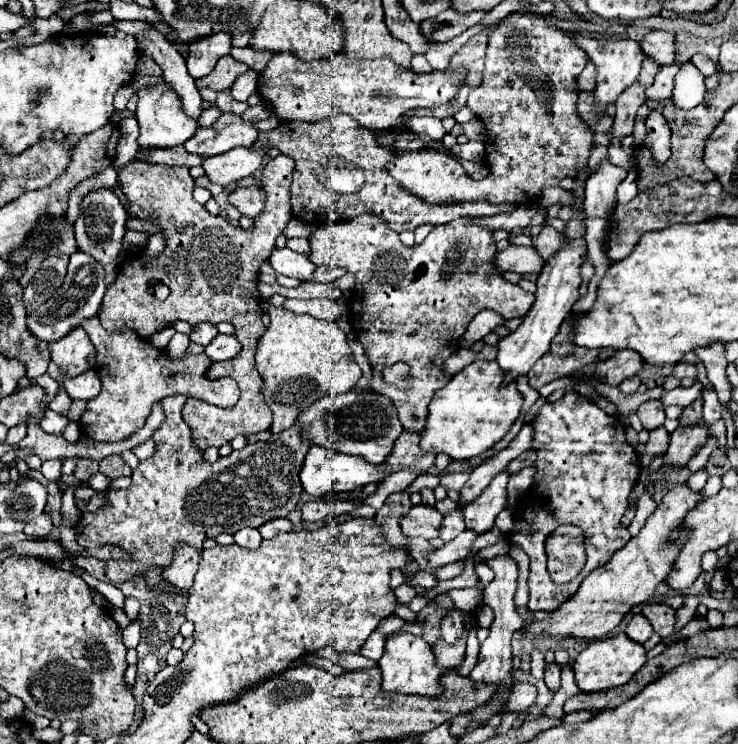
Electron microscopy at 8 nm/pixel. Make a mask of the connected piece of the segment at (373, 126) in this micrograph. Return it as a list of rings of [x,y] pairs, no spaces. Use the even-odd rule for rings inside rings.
[[[292,53],[274,55],[266,69],[258,73],[258,93],[284,119],[320,121],[336,115],[350,115],[370,131],[390,131],[400,117],[416,107],[438,107],[450,103],[464,87],[464,71],[434,71],[416,75],[398,67],[390,59],[350,61],[344,53],[336,53],[326,61],[300,61]]]

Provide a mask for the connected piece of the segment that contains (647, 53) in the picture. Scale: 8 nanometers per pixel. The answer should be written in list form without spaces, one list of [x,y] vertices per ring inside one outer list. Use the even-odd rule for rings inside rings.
[[[648,31],[640,41],[644,57],[654,59],[658,65],[670,65],[674,61],[674,35],[666,31]]]

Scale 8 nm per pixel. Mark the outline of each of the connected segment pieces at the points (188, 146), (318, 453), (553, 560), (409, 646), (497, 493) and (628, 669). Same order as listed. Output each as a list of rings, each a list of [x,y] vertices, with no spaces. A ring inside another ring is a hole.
[[[222,113],[210,127],[198,127],[184,143],[184,149],[200,157],[212,157],[234,147],[250,147],[256,137],[258,131],[254,123],[242,121],[240,115],[234,113]]]
[[[312,445],[306,453],[302,471],[300,471],[300,483],[306,493],[312,497],[324,497],[328,493],[348,493],[354,489],[360,489],[368,485],[370,481],[376,481],[384,473],[378,469],[378,465],[366,463],[362,457],[352,457],[352,455],[342,455],[342,453],[330,453],[328,449],[320,445]]]
[[[560,525],[546,539],[550,577],[556,583],[572,581],[584,567],[584,533],[574,525]]]
[[[402,633],[394,635],[386,641],[386,649],[382,659],[378,661],[380,671],[382,671],[382,689],[392,691],[392,693],[404,693],[404,695],[424,695],[424,697],[438,697],[442,695],[442,685],[440,679],[448,669],[438,667],[434,661],[432,647],[416,635]]]
[[[506,471],[498,473],[488,485],[488,489],[484,489],[484,493],[476,501],[464,507],[466,529],[472,529],[474,533],[486,533],[494,527],[496,515],[506,507],[508,477],[510,475]]]
[[[620,633],[608,639],[590,641],[590,645],[576,655],[572,663],[572,671],[574,671],[576,685],[582,693],[598,693],[628,683],[632,675],[644,665],[644,661],[646,661],[646,649],[640,643],[632,641],[628,635]]]

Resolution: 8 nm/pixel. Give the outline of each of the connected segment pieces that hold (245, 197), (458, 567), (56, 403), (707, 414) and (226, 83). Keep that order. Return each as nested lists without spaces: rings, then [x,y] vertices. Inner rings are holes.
[[[244,187],[230,193],[230,203],[246,217],[254,219],[264,209],[264,191],[260,187]]]
[[[465,560],[445,565],[435,573],[435,576],[439,581],[452,579],[463,572],[465,565]]]
[[[60,387],[60,391],[58,391],[56,399],[50,403],[50,409],[52,409],[52,411],[56,411],[58,415],[66,415],[66,413],[68,413],[68,409],[70,409],[70,403],[72,403],[72,399],[70,399],[70,397],[68,397],[68,393]]]
[[[704,391],[702,399],[704,399],[704,421],[708,425],[720,421],[722,419],[722,415],[720,415],[722,413],[722,407],[720,407],[720,401],[718,401],[716,393],[714,391]]]
[[[226,55],[226,57],[222,57],[222,59],[216,63],[214,71],[212,71],[208,77],[202,77],[202,79],[196,81],[196,87],[198,87],[198,89],[208,87],[208,89],[214,89],[214,91],[224,91],[224,89],[228,89],[228,87],[234,83],[234,79],[236,79],[240,73],[244,73],[244,71],[248,71],[248,65],[238,63],[238,61],[234,61],[230,55]]]

